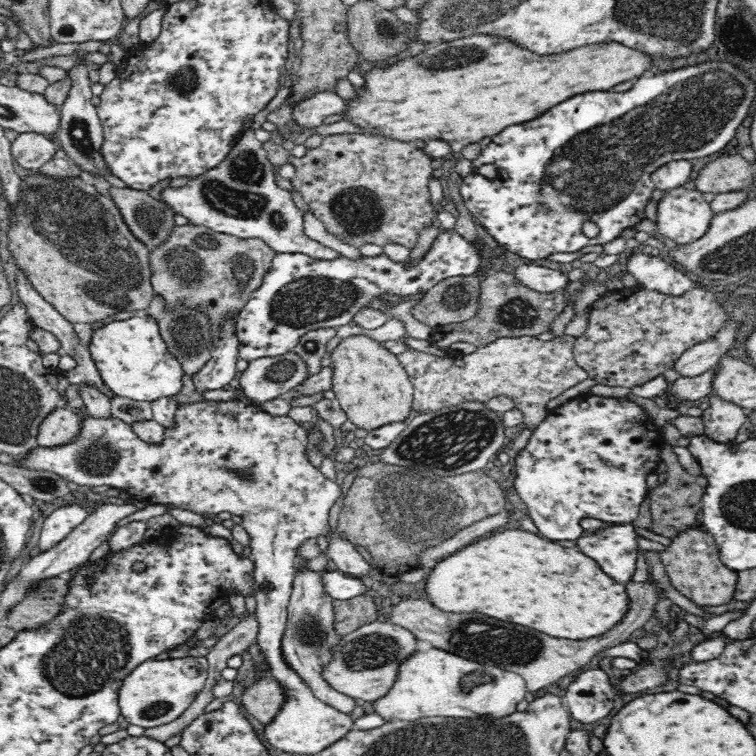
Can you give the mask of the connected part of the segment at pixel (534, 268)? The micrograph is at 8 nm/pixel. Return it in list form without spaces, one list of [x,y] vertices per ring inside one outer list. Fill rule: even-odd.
[[[521,264],[512,270],[511,275],[522,285],[534,292],[542,294],[563,290],[572,287],[567,283],[566,275],[558,269],[533,264]]]

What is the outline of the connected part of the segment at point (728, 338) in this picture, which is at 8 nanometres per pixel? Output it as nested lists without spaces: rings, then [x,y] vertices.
[[[724,324],[714,340],[691,346],[675,360],[671,368],[680,378],[700,376],[715,368],[718,359],[731,348],[732,340],[736,340],[736,325],[725,327]]]

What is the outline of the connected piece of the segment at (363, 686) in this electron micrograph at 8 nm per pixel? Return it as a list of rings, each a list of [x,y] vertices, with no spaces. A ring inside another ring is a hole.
[[[385,620],[366,624],[347,635],[340,635],[330,662],[321,668],[321,676],[336,692],[371,702],[384,696],[393,686],[400,662],[404,662],[422,646],[408,629],[388,623]]]

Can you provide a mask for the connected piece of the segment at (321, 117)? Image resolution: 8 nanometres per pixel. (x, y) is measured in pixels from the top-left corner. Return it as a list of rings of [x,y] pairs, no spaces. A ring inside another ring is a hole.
[[[323,90],[306,97],[306,100],[294,105],[292,122],[301,131],[315,129],[322,125],[329,116],[340,115],[344,110],[346,110],[344,100],[335,90]]]

